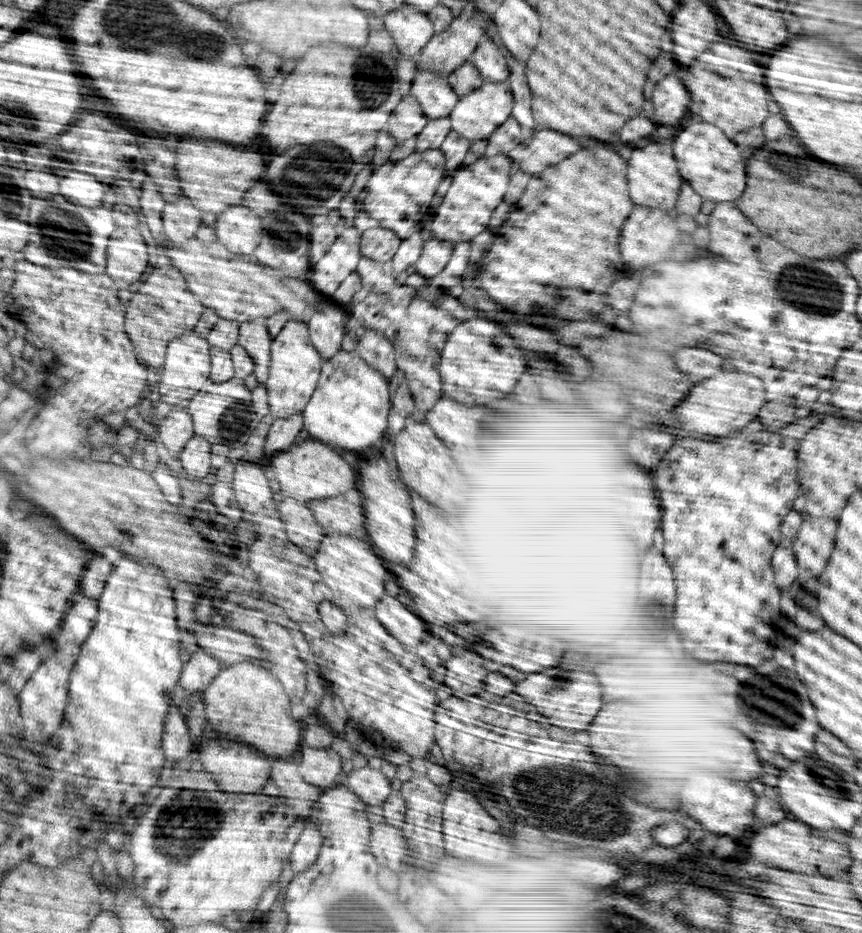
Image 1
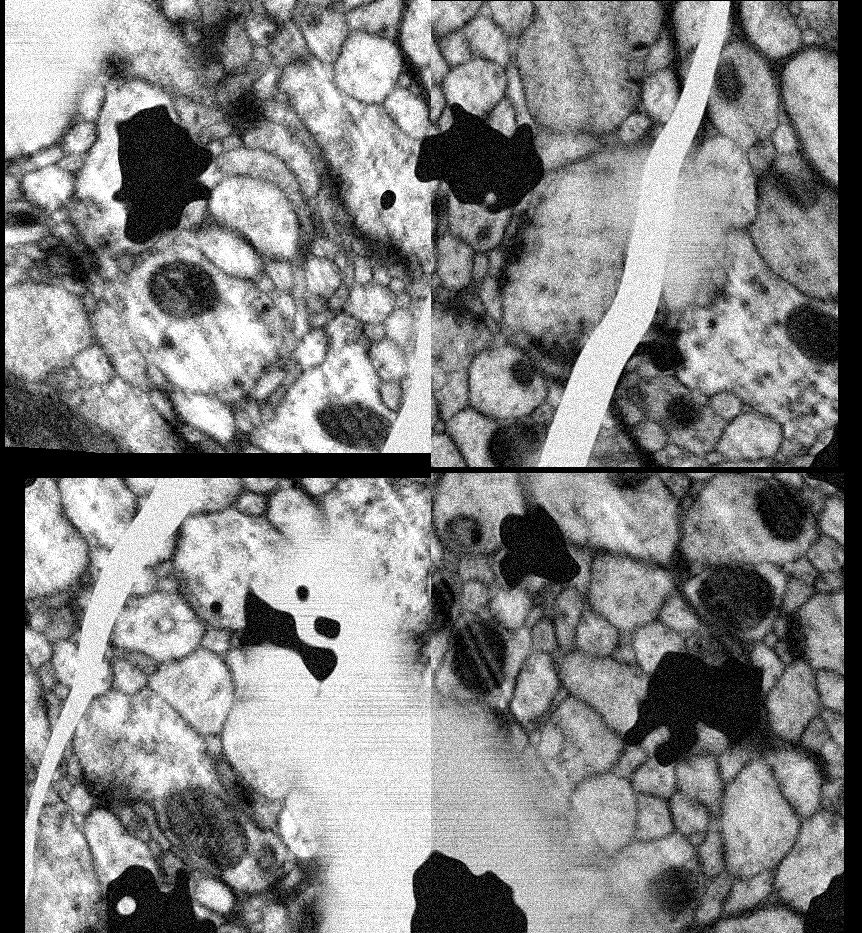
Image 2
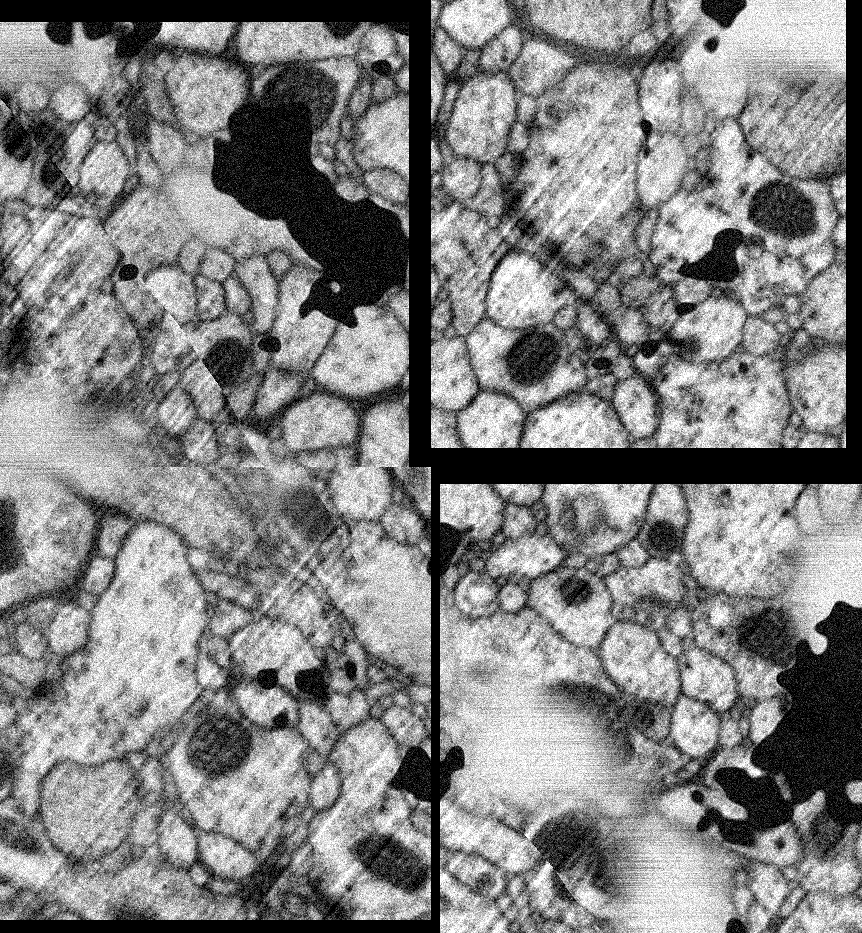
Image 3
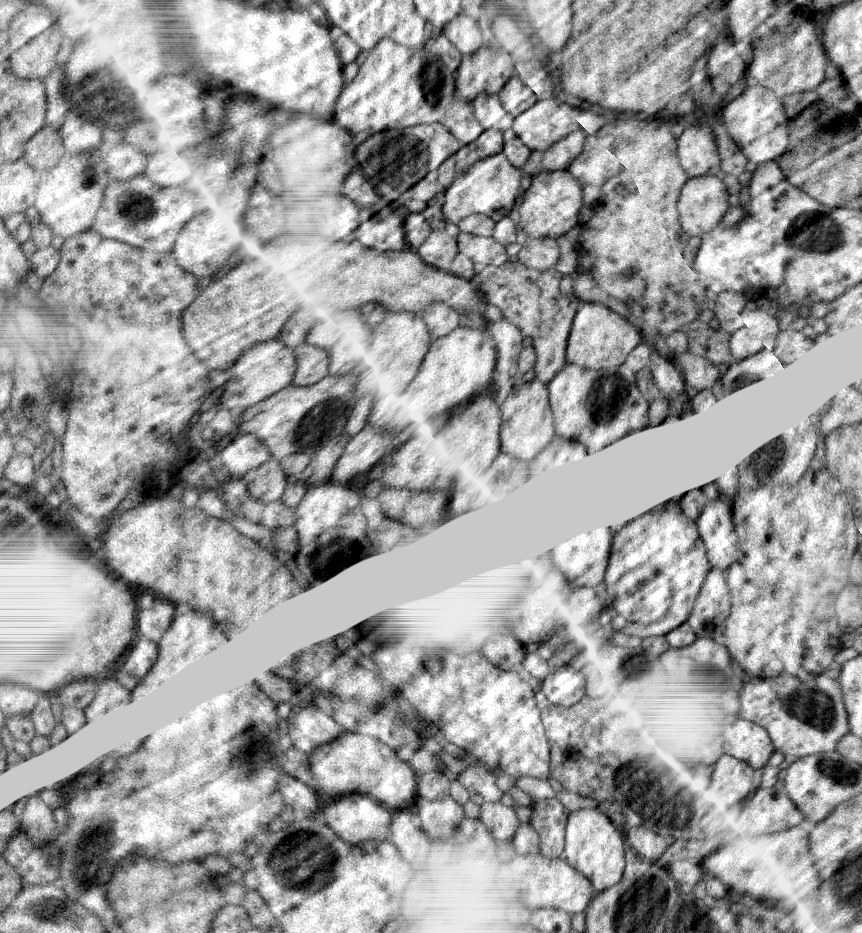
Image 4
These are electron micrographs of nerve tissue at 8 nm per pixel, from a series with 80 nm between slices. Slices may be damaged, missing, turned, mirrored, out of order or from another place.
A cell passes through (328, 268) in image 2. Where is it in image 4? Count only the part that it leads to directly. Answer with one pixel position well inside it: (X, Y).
(438, 819)

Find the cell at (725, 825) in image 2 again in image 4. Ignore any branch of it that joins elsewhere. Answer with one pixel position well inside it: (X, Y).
(403, 347)

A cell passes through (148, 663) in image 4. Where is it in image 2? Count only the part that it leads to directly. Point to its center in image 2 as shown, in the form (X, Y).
(81, 138)

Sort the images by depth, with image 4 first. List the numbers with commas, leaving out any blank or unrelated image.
4, 3, 1, 2

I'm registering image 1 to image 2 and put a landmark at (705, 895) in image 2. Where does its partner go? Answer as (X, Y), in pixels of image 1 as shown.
(256, 428)

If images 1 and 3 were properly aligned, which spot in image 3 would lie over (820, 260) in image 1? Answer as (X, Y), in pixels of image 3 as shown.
(803, 179)

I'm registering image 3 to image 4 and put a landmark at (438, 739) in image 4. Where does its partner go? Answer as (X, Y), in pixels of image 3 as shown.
(354, 642)

